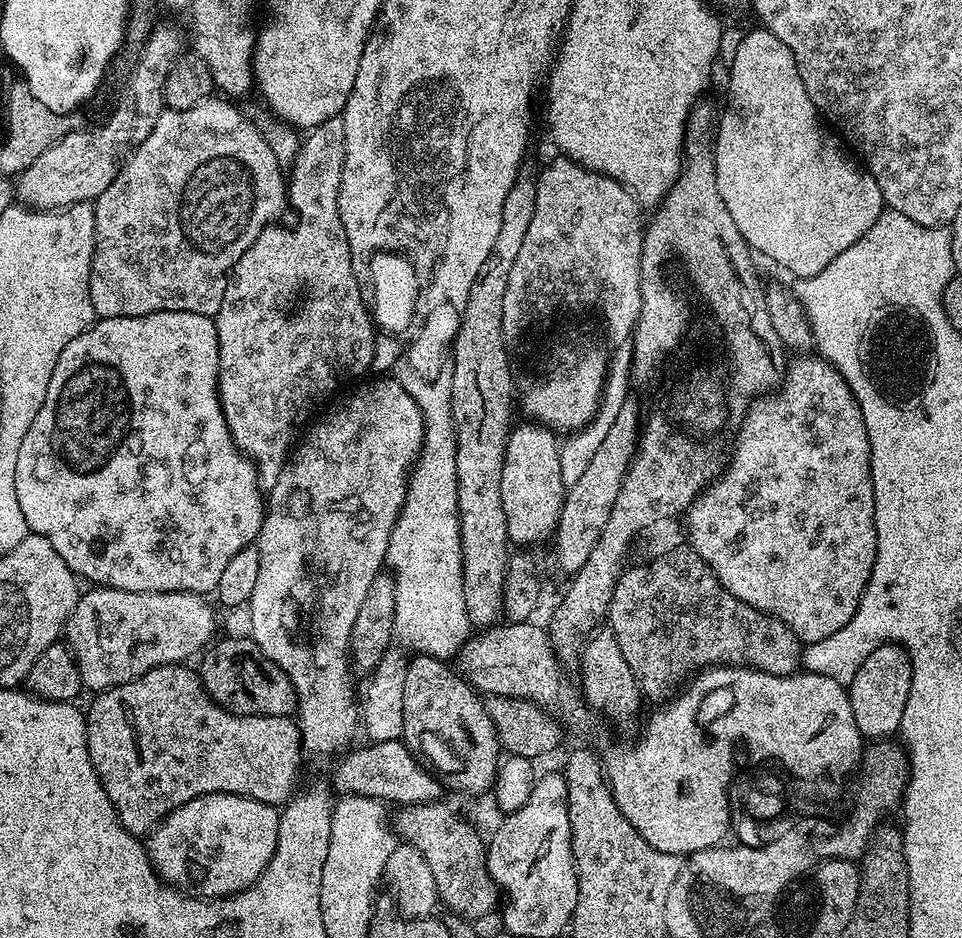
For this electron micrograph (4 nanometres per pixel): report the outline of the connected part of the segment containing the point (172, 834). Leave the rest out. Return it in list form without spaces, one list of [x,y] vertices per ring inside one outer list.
[[[229,792],[206,794],[186,802],[181,808],[175,808],[152,829],[146,840],[148,856],[161,880],[177,890],[187,890],[201,898],[233,896],[235,892],[249,888],[276,853],[279,821],[280,812],[273,805]]]

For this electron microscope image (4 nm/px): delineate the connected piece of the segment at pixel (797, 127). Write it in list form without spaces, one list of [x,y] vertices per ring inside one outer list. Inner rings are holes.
[[[756,26],[753,32],[751,30],[745,31],[741,45],[738,46],[738,52],[727,70],[729,70],[728,101],[725,102],[724,108],[722,104],[722,111],[718,116],[714,159],[716,161],[718,194],[722,194],[722,202],[726,202],[726,212],[730,214],[732,219],[731,227],[738,234],[742,234],[742,238],[753,253],[760,255],[761,252],[766,259],[773,260],[778,267],[785,268],[790,275],[796,276],[795,278],[818,274],[822,270],[826,270],[826,266],[830,266],[830,262],[834,262],[834,258],[838,258],[838,254],[842,254],[842,250],[854,246],[854,242],[858,242],[858,238],[862,238],[862,234],[866,234],[866,230],[870,230],[870,226],[874,226],[874,222],[886,208],[882,198],[882,190],[878,190],[878,182],[867,170],[844,153],[845,145],[826,127],[821,113],[817,112],[814,102],[810,98],[810,94],[806,94],[806,86],[802,86],[802,74],[798,74],[798,62],[794,62],[794,54],[790,50],[790,46],[786,46],[786,42],[782,42],[782,38],[778,38],[769,28],[763,26]]]

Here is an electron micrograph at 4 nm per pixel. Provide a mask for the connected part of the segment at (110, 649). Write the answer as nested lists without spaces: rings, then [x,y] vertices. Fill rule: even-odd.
[[[89,587],[62,633],[76,657],[84,688],[93,688],[93,693],[99,694],[105,688],[129,684],[158,666],[188,662],[196,651],[195,656],[207,649],[217,635],[216,612],[204,600],[199,592],[127,592]]]

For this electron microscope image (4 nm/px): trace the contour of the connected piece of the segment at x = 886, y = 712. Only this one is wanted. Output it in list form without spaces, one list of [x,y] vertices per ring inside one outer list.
[[[880,644],[858,666],[851,684],[847,685],[850,710],[854,710],[854,722],[861,737],[888,738],[899,733],[905,718],[904,711],[910,698],[912,663],[906,649],[899,644]]]

